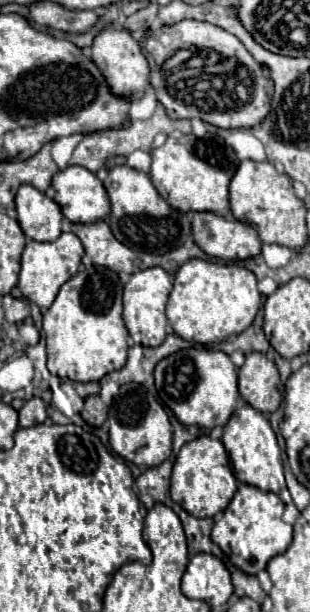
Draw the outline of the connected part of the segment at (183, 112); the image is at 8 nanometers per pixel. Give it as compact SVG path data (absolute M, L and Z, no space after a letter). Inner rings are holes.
M182 20L152 32L142 40L142 50L150 62L154 92L170 118L200 118L218 128L254 128L268 116L274 82L234 34L208 22ZM178 52L186 52L184 60L172 62Z

